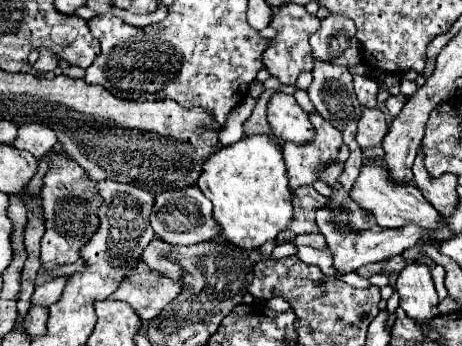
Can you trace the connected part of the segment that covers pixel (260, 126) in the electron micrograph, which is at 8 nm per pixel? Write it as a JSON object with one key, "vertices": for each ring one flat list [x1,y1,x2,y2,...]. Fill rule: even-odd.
{"vertices":[[264,90,262,96,258,98,258,104,256,104,252,116,244,122,244,136,266,134,266,136,270,136,270,140,274,140,276,144,282,144,282,140,274,136,272,128,268,128,268,122,266,122,266,102,268,102,268,96,270,96,272,92,274,92,274,90]]}

